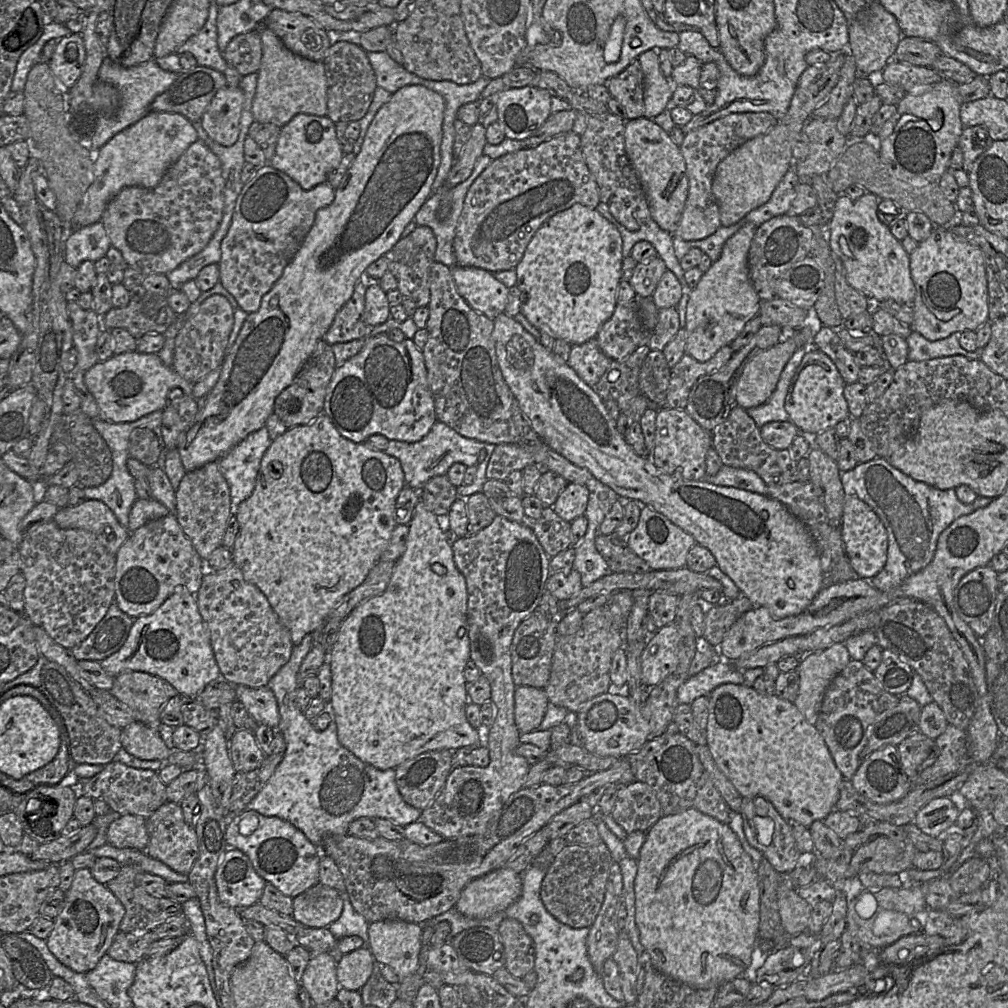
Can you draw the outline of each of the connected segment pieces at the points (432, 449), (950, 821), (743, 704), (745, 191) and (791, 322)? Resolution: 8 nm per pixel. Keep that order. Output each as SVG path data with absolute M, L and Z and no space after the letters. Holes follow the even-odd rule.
M436 421L428 434L420 441L406 443L397 440L389 440L388 446L384 452L399 460L404 472L405 485L416 491L422 490L427 481L432 477L446 475L449 468L454 463L462 463L466 467L475 467L476 473L474 481L470 485L463 484L456 487L458 496L466 500L472 494L483 491L484 483L487 481L487 467L495 448L496 445L494 444L466 438L458 434L448 425ZM482 449L486 450L486 457L483 461L480 461L479 452Z
M938 797L917 812L914 823L924 833L943 838L945 833L954 827L959 812L950 797Z
M726 683L710 693L708 710L707 747L717 767L742 797L764 797L785 820L794 820L807 828L835 809L844 777L821 733L808 723L794 703L775 694L763 695L744 684Z
M839 52L832 55L826 63L808 65L800 76L785 116L777 119L776 125L767 133L746 141L718 164L712 182L712 192L719 206L722 226L737 223L750 211L770 199L785 173L795 164L792 155L794 137L803 131L813 110L828 97L836 86L844 60L845 52Z
M779 297L760 300L760 317L762 326L778 325L784 330L800 328L807 316L807 309L802 309Z

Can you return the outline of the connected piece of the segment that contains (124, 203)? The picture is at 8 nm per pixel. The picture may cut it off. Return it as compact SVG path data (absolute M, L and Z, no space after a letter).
M198 139L170 167L156 187L130 186L122 189L109 202L101 221L111 244L122 253L128 267L144 276L153 273L166 275L207 246L223 217L224 188L225 179L220 159Z

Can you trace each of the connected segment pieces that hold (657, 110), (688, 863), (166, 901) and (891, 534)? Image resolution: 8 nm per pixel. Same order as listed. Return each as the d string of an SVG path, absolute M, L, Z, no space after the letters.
M649 49L638 59L644 76L644 117L653 119L670 107L674 84L663 75L657 50Z
M689 808L677 814L663 815L646 832L646 840L641 847L637 863L638 870L634 882L635 918L640 934L640 941L646 950L650 962L667 976L695 988L720 986L737 977L743 977L744 972L751 964L754 948L758 944L760 894L757 864L744 850L737 835L731 830L729 825L695 808Z
M123 865L119 874L106 884L125 909L119 931L153 931L169 917L182 912L181 903L168 897L152 896L139 886L137 876L142 872L135 865Z
M876 457L865 463L858 463L853 469L841 473L841 483L846 496L855 495L866 502L884 524L888 535L887 560L879 573L869 581L881 591L891 591L898 587L908 576L927 566L935 553L940 533L960 516L987 506L993 499L979 496L972 503L961 502L954 488L940 490L921 481L914 480L892 466L883 457Z

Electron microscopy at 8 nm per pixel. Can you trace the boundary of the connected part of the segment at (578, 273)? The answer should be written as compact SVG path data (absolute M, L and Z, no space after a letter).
M578 203L558 212L538 229L514 269L516 286L521 291L521 314L539 331L545 331L571 345L583 344L595 338L616 307L623 258L620 232L595 208Z

